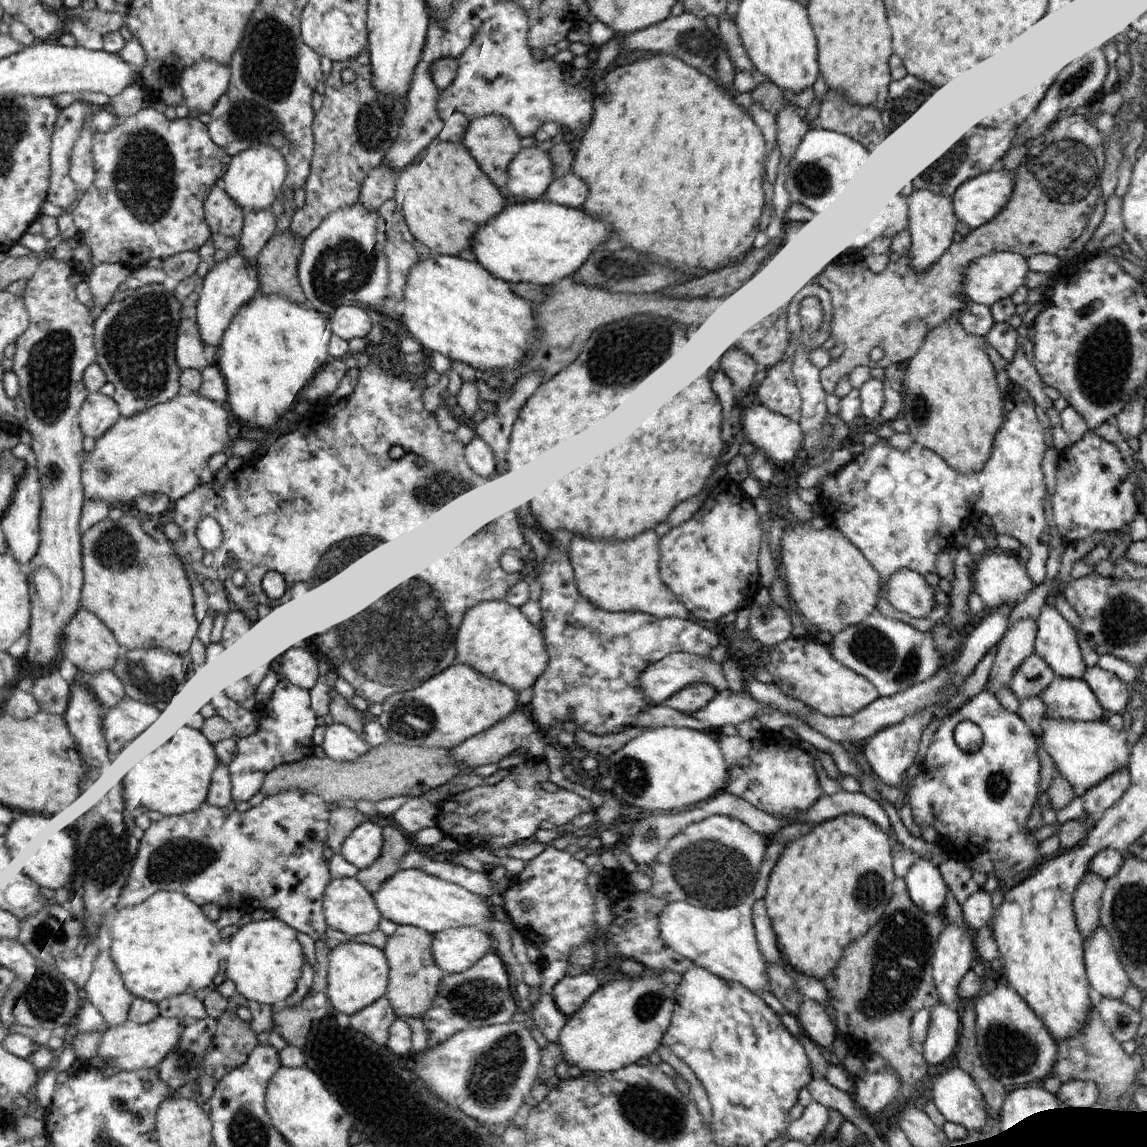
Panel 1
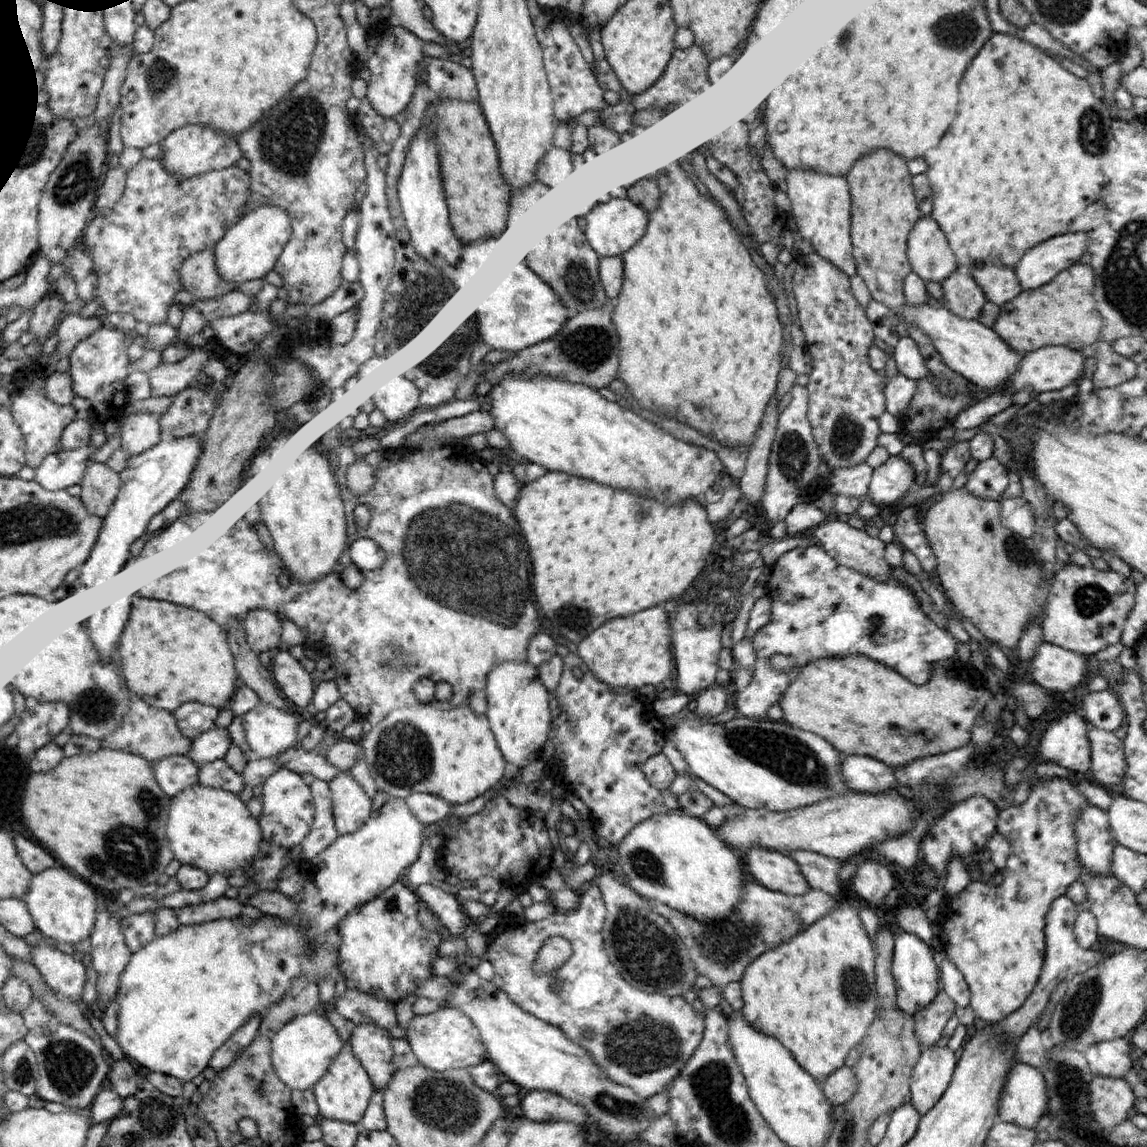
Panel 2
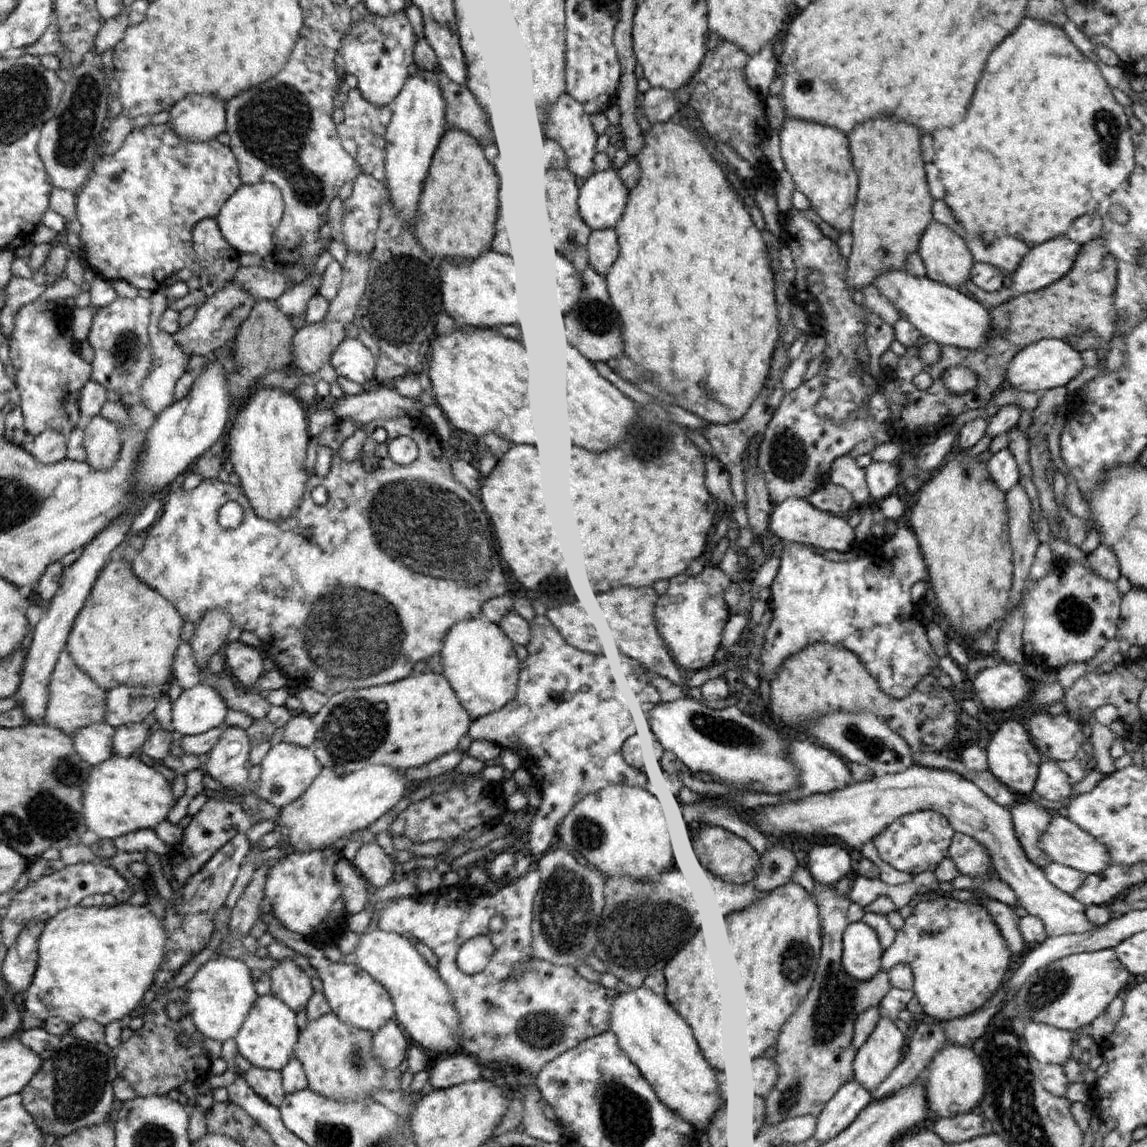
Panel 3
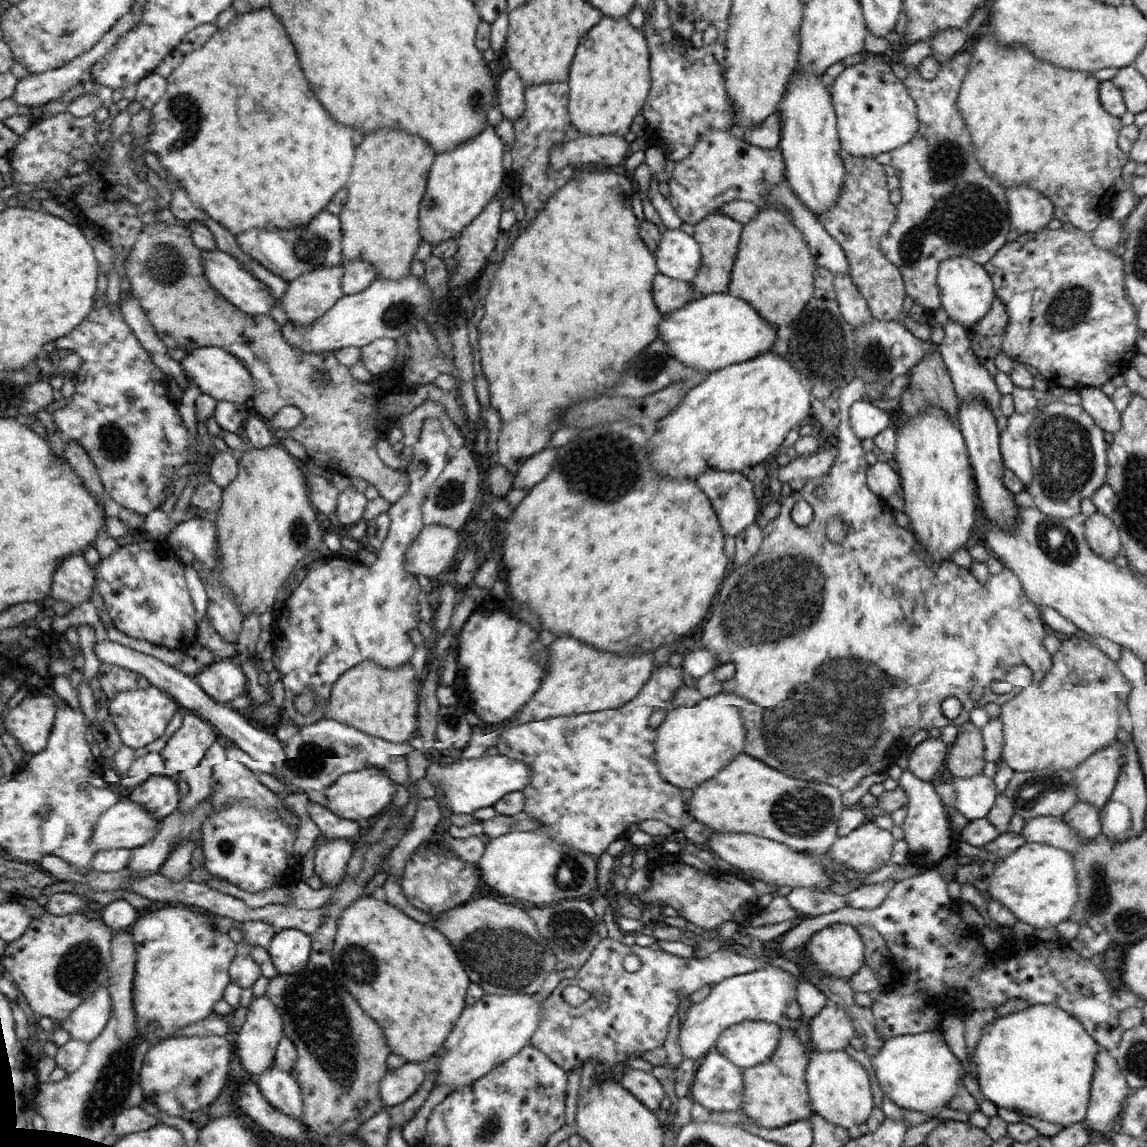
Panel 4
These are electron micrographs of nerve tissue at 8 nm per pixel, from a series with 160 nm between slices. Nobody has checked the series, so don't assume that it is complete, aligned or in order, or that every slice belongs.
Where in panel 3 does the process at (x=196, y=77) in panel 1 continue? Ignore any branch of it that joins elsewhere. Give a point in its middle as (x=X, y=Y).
(x=199, y=119)

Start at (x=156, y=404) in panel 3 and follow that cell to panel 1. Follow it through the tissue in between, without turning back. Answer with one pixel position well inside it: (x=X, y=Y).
(x=192, y=351)

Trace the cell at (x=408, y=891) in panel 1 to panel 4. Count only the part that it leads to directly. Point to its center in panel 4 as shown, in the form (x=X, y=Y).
(x=761, y=996)

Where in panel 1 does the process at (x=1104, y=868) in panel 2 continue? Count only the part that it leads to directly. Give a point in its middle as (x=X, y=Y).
(x=1065, y=698)

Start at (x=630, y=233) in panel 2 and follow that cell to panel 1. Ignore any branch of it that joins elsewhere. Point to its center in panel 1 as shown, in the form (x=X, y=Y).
(x=532, y=172)

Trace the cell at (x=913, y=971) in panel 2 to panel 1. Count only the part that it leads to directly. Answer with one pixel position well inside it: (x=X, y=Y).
(x=924, y=882)

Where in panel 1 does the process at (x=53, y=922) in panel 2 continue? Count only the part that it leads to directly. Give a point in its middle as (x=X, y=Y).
(x=46, y=853)

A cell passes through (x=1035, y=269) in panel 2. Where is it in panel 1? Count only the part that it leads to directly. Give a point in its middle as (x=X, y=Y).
(x=977, y=202)

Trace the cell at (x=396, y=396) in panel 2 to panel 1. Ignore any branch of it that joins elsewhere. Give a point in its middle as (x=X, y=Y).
(x=353, y=323)

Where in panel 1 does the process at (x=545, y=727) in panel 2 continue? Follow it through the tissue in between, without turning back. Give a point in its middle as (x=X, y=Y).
(x=495, y=639)

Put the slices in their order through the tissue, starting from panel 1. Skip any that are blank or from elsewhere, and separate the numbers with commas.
1, 4, 3, 2

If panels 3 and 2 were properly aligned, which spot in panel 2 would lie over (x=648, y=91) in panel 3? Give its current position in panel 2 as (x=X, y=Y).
(x=617, y=93)

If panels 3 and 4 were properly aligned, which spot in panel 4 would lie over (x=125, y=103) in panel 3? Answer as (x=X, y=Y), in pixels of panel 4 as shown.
(x=1105, y=227)

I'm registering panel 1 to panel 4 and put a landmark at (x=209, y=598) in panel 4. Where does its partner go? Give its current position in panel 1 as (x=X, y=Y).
(x=1030, y=494)

